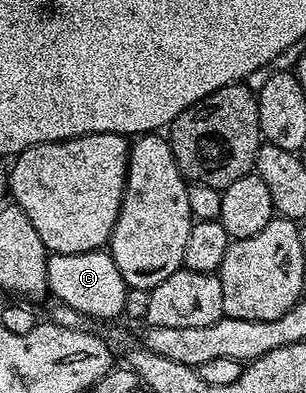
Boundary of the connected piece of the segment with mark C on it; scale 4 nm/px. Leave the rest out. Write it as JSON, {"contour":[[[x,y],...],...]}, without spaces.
{"contour":[[[98,249],[81,254],[49,253],[48,289],[57,303],[68,305],[85,319],[116,320],[124,313],[130,287],[124,283],[122,272],[118,272],[118,264],[114,264],[111,253]]]}

